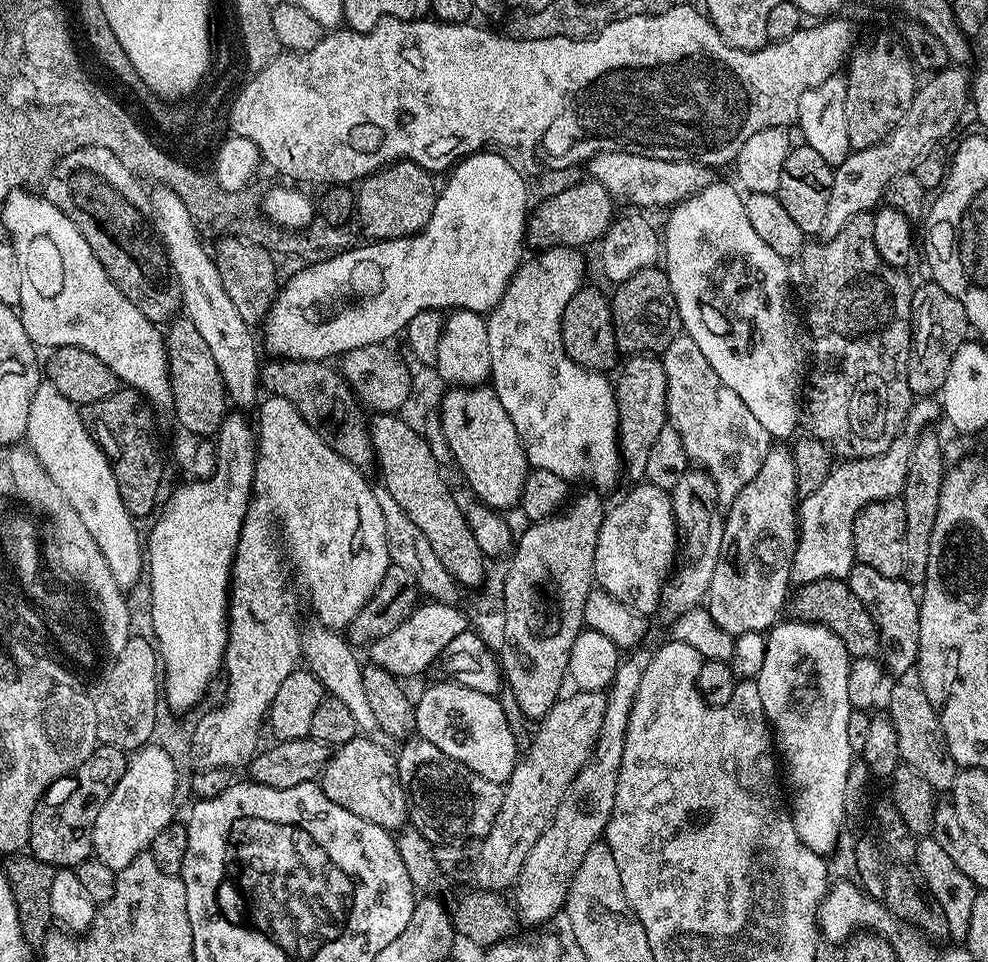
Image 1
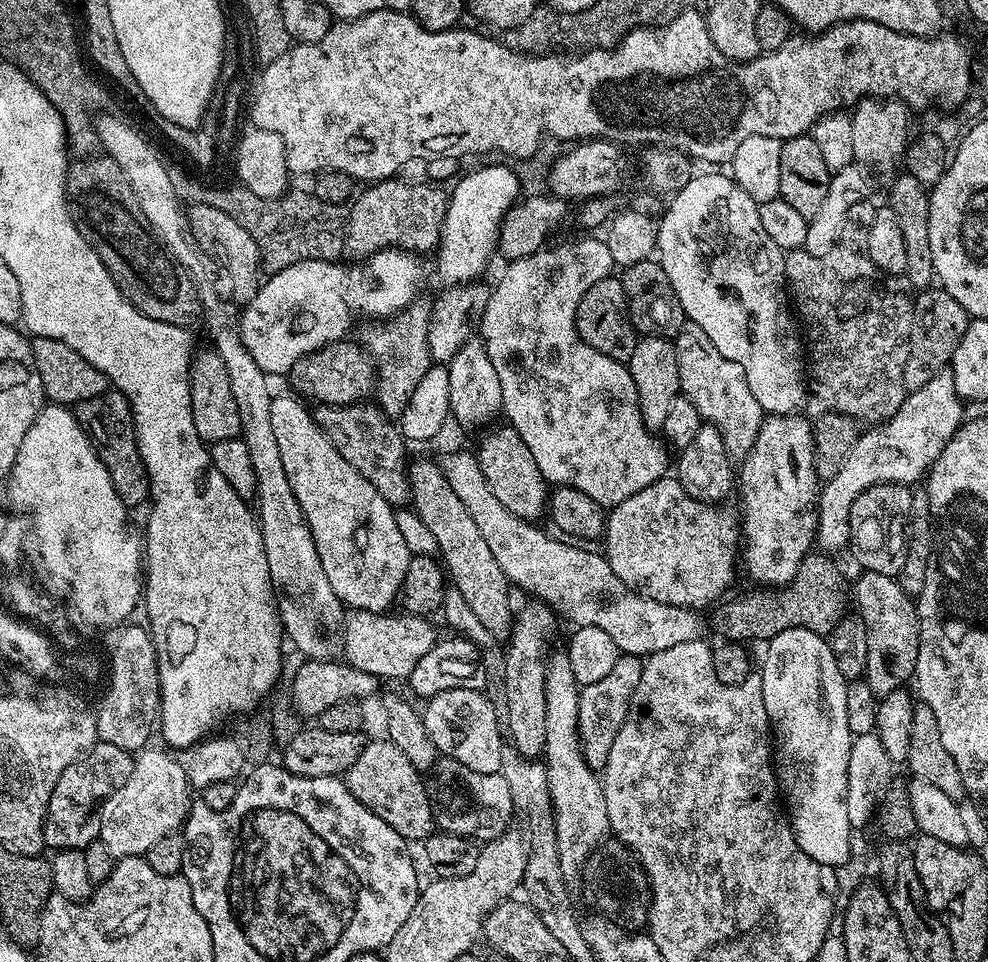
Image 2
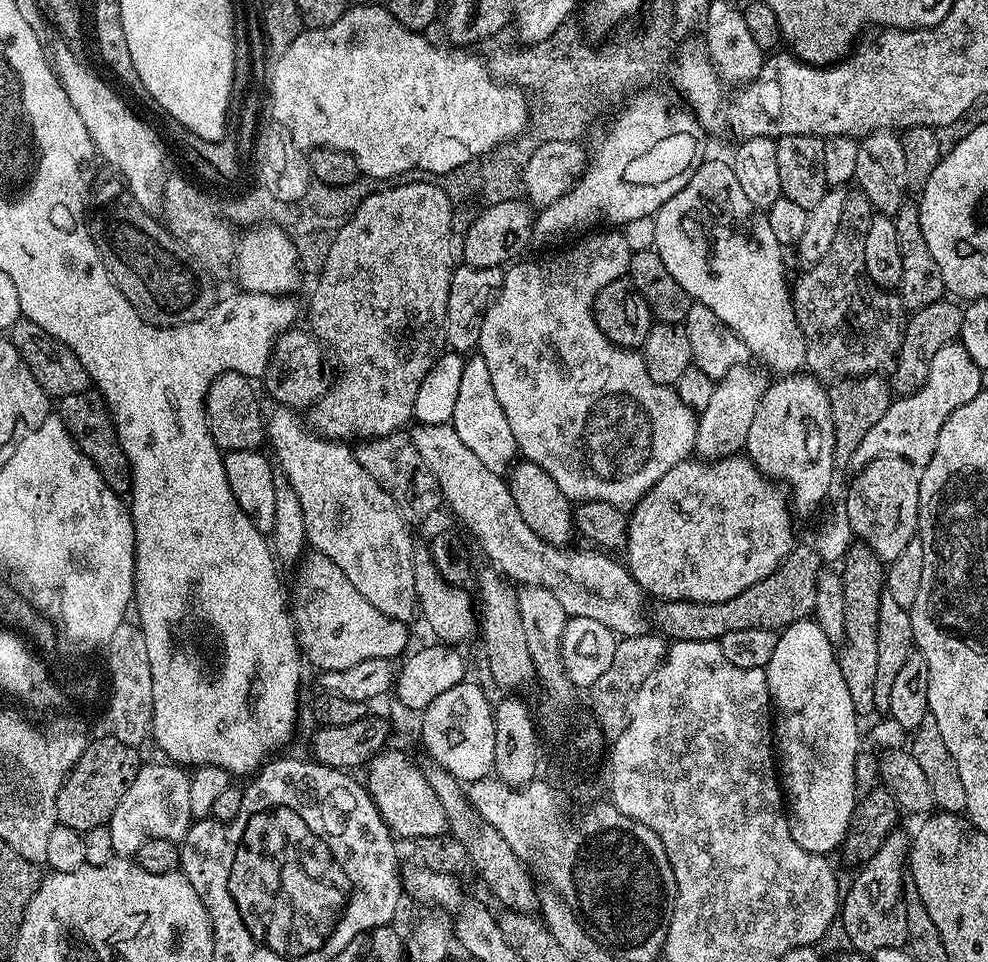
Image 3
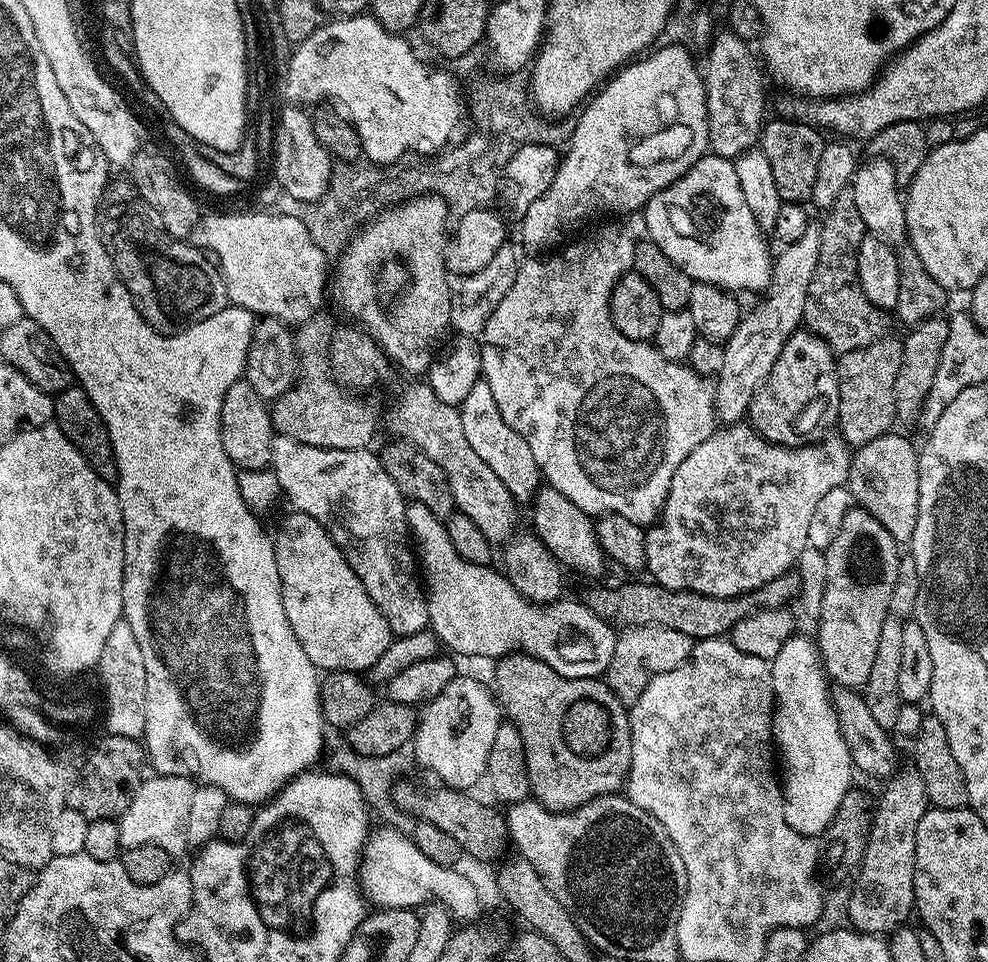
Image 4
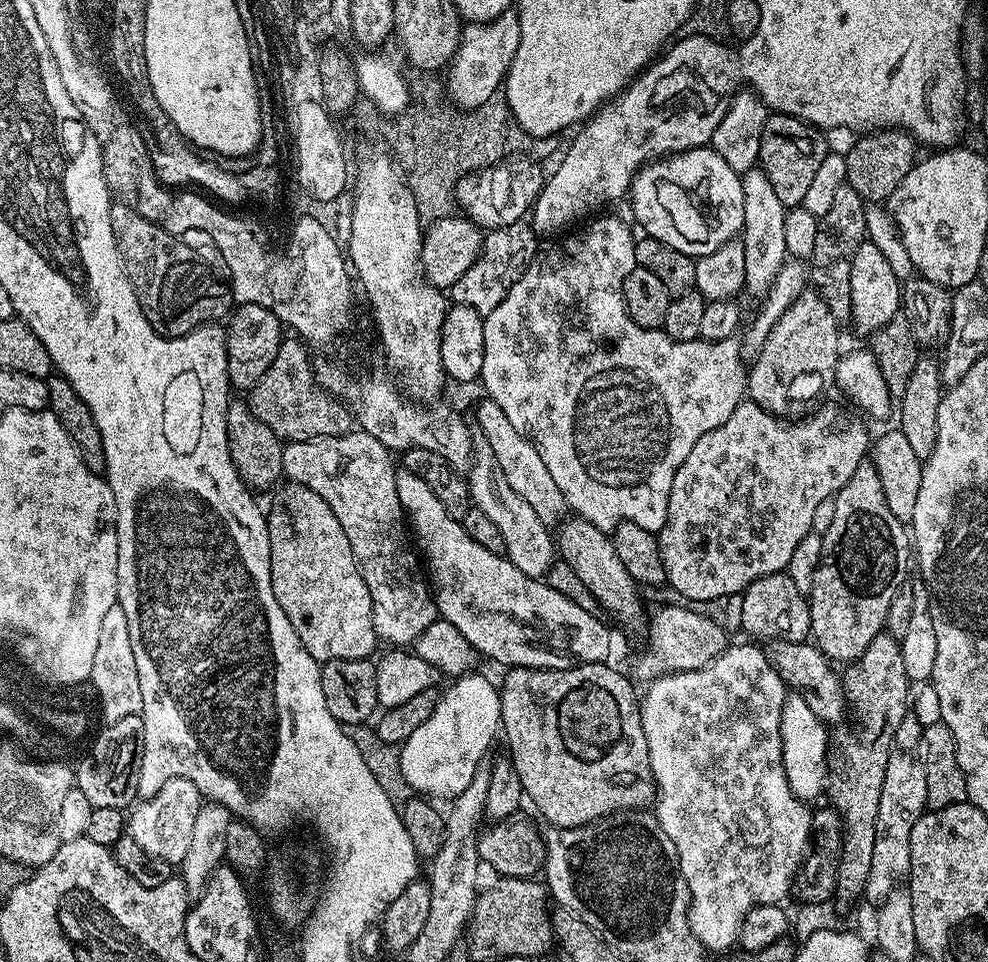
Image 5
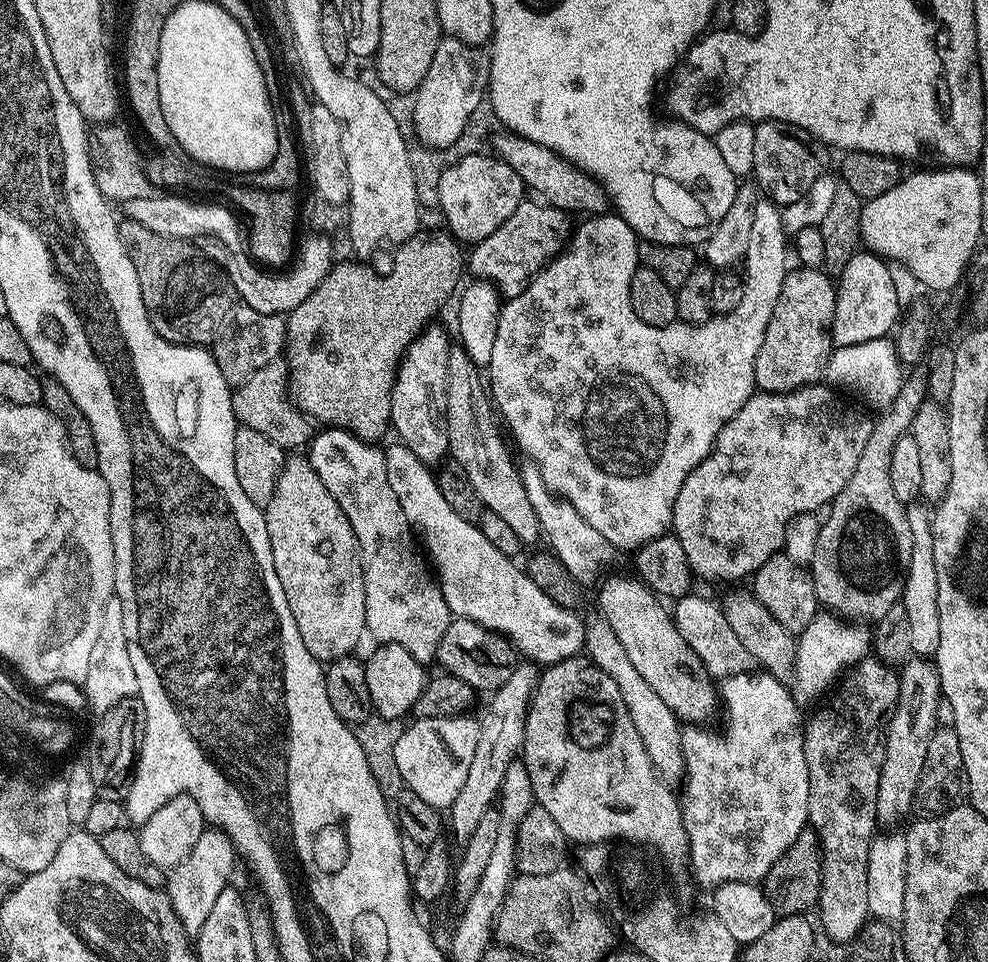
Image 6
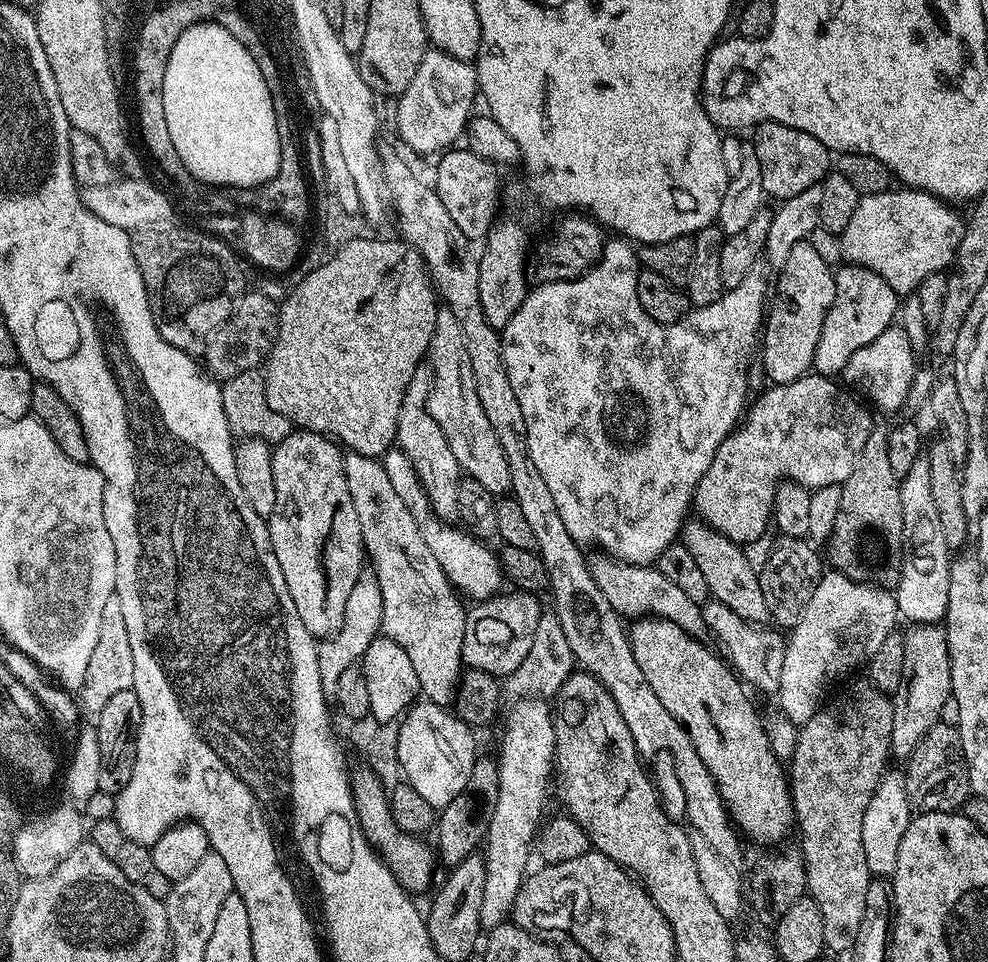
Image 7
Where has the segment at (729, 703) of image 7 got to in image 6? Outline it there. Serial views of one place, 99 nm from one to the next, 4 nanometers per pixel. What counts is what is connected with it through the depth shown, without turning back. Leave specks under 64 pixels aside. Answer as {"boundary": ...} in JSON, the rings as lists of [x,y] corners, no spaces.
{"boundary":[[[635,575],[608,576],[599,581],[599,615],[618,634],[626,658],[637,668],[638,674],[646,678],[654,694],[670,706],[676,717],[684,722],[706,722],[718,712],[718,692],[714,687],[713,677],[708,675],[698,654],[686,646],[686,638],[676,629],[676,621],[666,607],[665,601],[644,585]]]}

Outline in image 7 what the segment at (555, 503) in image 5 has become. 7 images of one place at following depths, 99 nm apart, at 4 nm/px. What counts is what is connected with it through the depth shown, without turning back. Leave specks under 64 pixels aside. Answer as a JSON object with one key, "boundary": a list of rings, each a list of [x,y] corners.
{"boundary":[[[604,554],[591,557],[590,567],[594,582],[598,582],[598,590],[606,594],[606,602],[610,602],[610,606],[615,612],[619,612],[621,617],[669,620],[686,630],[689,636],[699,637],[705,631],[701,605],[686,598],[686,593],[678,590],[678,586],[670,582],[670,578],[666,578],[666,574],[662,574],[659,568],[617,562]]]}

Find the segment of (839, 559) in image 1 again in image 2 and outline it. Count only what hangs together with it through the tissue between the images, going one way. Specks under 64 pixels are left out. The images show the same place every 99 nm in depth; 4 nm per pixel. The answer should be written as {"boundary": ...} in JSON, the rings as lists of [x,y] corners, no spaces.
{"boundary":[[[951,369],[939,371],[926,385],[909,391],[902,402],[902,406],[895,411],[888,421],[883,424],[871,425],[857,437],[850,454],[834,478],[823,483],[817,497],[819,510],[819,522],[816,527],[817,547],[828,554],[836,554],[836,551],[846,548],[851,541],[849,534],[850,507],[853,506],[858,494],[864,492],[872,485],[881,483],[913,485],[914,481],[920,481],[927,475],[938,455],[945,449],[946,442],[955,434],[959,417],[963,415],[963,397],[957,390],[956,375]]]}

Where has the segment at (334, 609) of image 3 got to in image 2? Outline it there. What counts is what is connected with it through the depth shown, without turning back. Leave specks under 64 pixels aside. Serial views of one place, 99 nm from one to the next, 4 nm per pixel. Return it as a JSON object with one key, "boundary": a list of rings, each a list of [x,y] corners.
{"boundary":[[[352,610],[347,613],[348,621],[344,624],[342,636],[342,656],[351,666],[366,674],[379,676],[381,681],[407,681],[410,670],[436,645],[438,633],[431,628],[425,617],[411,614],[381,614],[379,612],[362,612]]]}

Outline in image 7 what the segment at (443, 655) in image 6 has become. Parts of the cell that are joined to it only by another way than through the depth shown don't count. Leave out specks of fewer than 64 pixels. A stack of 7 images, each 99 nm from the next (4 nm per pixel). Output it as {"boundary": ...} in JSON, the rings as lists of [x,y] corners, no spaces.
{"boundary":[[[508,590],[497,594],[490,600],[473,603],[464,617],[463,663],[468,668],[477,668],[497,678],[511,676],[518,666],[522,666],[522,658],[530,654],[530,646],[534,646],[534,634],[538,622],[542,619],[540,604],[535,595],[523,590]]]}

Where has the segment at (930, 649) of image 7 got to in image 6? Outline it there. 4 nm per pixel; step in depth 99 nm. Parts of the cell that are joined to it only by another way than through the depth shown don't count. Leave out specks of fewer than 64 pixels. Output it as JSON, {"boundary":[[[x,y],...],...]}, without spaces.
{"boundary":[[[913,658],[908,661],[899,669],[898,675],[900,677],[900,689],[898,690],[898,702],[896,703],[896,709],[894,714],[890,718],[888,723],[888,733],[886,734],[886,746],[884,747],[884,761],[880,767],[880,777],[878,778],[878,806],[876,807],[876,819],[881,825],[884,826],[896,826],[900,819],[907,814],[908,811],[913,811],[916,802],[916,791],[918,790],[918,782],[922,778],[922,766],[926,766],[926,746],[930,746],[930,738],[936,733],[938,727],[938,721],[936,721],[936,715],[939,714],[940,708],[942,712],[942,697],[940,695],[940,679],[936,673],[936,665],[931,659],[928,658]]]}

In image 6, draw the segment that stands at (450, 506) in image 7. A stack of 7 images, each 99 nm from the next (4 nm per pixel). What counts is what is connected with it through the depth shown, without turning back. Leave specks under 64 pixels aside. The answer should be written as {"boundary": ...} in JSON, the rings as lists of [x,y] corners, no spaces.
{"boundary":[[[436,322],[429,323],[404,352],[396,371],[394,390],[391,391],[391,427],[398,434],[397,439],[429,466],[443,463],[449,455],[445,406],[450,348],[447,334]]]}

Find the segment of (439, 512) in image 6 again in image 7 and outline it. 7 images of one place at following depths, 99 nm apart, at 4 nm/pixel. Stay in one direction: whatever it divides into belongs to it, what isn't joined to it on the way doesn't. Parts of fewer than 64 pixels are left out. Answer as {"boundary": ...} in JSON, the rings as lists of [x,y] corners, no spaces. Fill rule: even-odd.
{"boundary":[[[393,446],[384,453],[382,463],[386,470],[386,478],[390,478],[390,486],[394,486],[394,494],[402,498],[402,503],[410,514],[414,514],[414,522],[418,522],[418,530],[422,530],[422,538],[426,538],[426,546],[430,546],[430,554],[438,558],[438,566],[446,574],[446,578],[465,597],[473,596],[473,601],[490,600],[501,591],[502,573],[500,561],[495,551],[491,552],[483,539],[477,539],[469,531],[448,522],[441,522],[432,514],[425,500],[424,488],[406,456],[399,446]],[[456,527],[456,528],[452,528]],[[465,592],[465,593],[464,593]]]}

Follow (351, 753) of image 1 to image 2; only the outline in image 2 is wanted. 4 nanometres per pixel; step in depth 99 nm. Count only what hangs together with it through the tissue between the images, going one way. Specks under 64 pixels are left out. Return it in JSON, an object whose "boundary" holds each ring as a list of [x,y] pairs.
{"boundary":[[[386,738],[369,739],[364,745],[362,754],[350,766],[346,773],[346,783],[350,794],[362,802],[386,826],[394,826],[398,834],[409,842],[422,842],[434,831],[432,802],[428,799],[425,781],[420,781],[421,773],[402,755],[402,750],[394,746]]]}

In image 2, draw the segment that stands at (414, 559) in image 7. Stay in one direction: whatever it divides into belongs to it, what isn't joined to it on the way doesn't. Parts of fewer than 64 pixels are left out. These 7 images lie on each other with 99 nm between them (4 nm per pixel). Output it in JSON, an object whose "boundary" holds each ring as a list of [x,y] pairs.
{"boundary":[[[273,395],[270,402],[270,422],[274,429],[274,438],[278,438],[282,467],[286,470],[286,478],[290,478],[290,490],[294,490],[294,498],[298,498],[302,514],[314,534],[314,546],[318,546],[322,570],[326,570],[326,578],[330,578],[330,586],[337,600],[349,609],[387,613],[391,609],[388,607],[397,603],[410,559],[406,541],[402,539],[401,531],[398,530],[394,508],[378,494],[362,474],[343,460],[342,455],[316,424],[313,413],[309,409],[304,409],[295,395],[292,396]]]}

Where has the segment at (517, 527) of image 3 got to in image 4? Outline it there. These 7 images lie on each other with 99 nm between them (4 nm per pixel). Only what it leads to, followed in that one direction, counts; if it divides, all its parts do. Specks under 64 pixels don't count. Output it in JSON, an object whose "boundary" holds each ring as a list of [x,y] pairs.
{"boundary":[[[420,380],[403,392],[402,400],[395,404],[388,416],[388,428],[393,437],[414,445],[440,466],[449,482],[457,511],[473,519],[489,541],[504,544],[515,535],[518,502],[499,481],[494,470],[471,449],[463,433],[461,414],[455,405],[442,402],[433,388]]]}

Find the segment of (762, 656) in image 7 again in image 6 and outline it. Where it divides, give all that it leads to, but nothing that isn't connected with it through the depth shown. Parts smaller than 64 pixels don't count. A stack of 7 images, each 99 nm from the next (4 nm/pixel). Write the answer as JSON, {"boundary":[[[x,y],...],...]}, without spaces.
{"boundary":[[[689,594],[680,597],[675,601],[671,609],[672,618],[676,621],[676,629],[686,638],[686,646],[698,654],[702,666],[713,678],[723,678],[751,672],[754,668],[754,661],[751,654],[738,642],[734,630],[730,630],[730,622],[726,622],[724,609],[719,603],[715,604],[712,600],[707,600],[704,596]]]}

